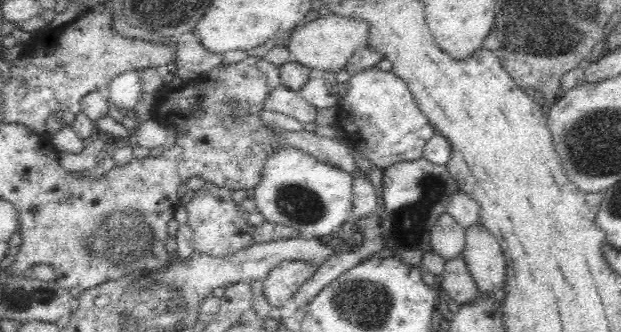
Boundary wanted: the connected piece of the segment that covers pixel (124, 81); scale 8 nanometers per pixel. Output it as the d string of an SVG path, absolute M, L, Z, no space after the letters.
M130 70L116 76L109 82L104 91L110 102L119 106L121 110L130 112L142 93L137 71Z

